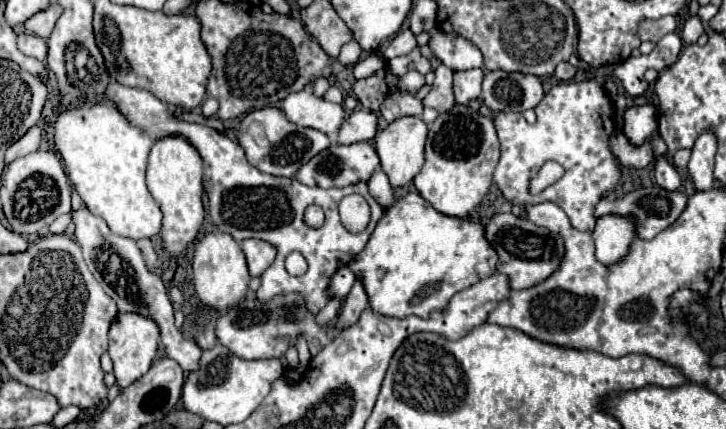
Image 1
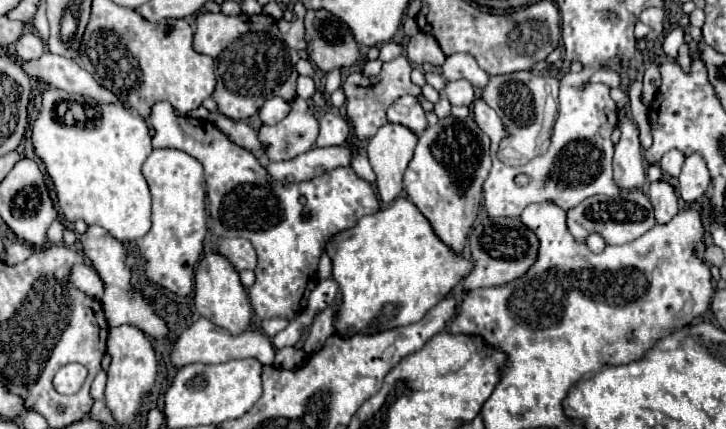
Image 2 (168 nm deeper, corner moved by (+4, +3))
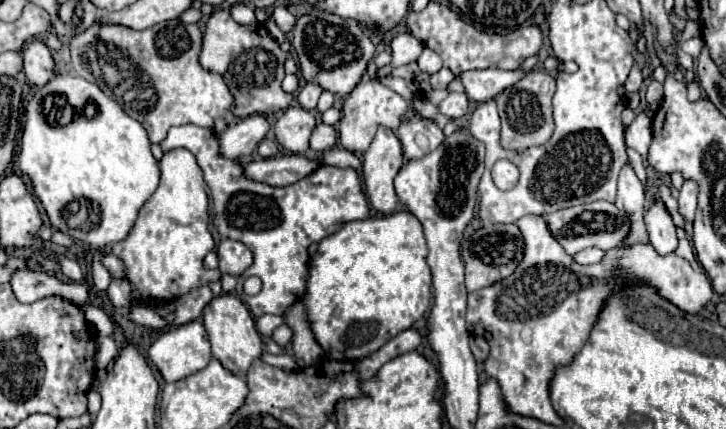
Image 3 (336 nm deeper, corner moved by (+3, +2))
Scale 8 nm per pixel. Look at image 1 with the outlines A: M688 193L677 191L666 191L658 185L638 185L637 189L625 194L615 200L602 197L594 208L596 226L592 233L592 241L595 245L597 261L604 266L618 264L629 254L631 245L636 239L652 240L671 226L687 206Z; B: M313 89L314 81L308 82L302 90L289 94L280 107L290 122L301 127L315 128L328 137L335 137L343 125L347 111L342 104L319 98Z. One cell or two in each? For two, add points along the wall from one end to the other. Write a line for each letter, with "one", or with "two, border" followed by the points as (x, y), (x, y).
A: two, border (597, 218), (604, 214), (628, 214), (633, 219), (638, 238)
B: one

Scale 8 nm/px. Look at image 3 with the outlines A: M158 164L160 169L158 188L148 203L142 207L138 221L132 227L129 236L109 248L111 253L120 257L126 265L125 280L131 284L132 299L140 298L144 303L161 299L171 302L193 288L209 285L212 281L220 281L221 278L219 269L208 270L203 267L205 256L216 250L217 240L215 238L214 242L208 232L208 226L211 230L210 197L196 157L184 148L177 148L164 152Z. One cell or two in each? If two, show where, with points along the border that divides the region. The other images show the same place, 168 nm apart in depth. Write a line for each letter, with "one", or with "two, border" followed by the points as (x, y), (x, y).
A: one

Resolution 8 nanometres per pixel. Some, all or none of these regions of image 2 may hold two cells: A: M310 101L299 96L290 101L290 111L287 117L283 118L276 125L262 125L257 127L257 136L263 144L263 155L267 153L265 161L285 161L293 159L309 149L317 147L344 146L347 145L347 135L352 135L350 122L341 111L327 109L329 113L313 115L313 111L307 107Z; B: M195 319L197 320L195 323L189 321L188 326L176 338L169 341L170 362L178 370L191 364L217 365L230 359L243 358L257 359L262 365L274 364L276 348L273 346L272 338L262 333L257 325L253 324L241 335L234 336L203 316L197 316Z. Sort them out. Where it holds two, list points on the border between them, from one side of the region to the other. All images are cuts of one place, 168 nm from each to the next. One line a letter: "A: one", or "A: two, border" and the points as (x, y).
A: two, border (318, 117), (318, 131), (316, 145)
B: one

